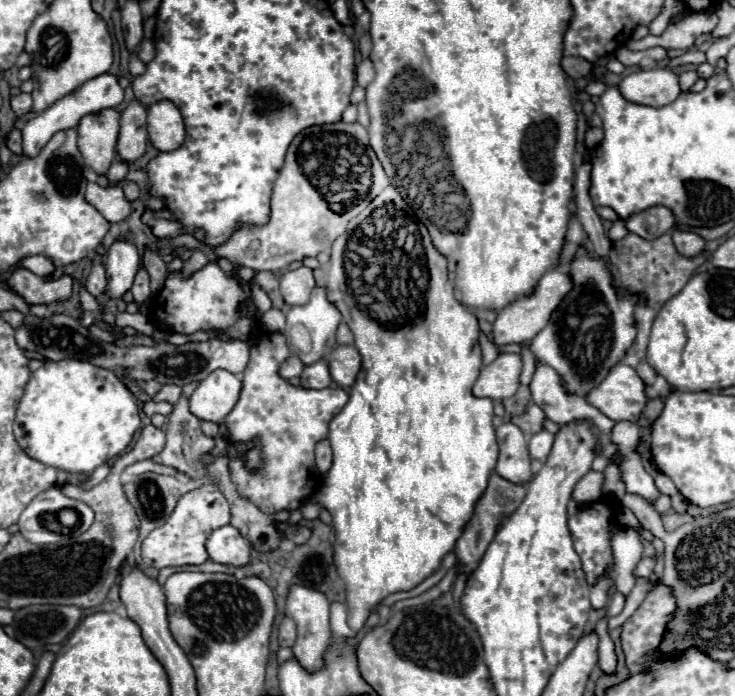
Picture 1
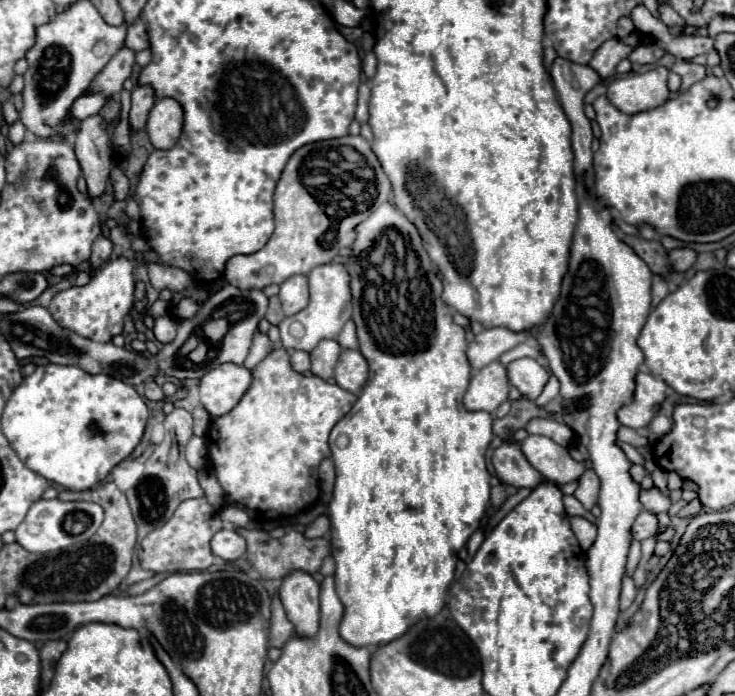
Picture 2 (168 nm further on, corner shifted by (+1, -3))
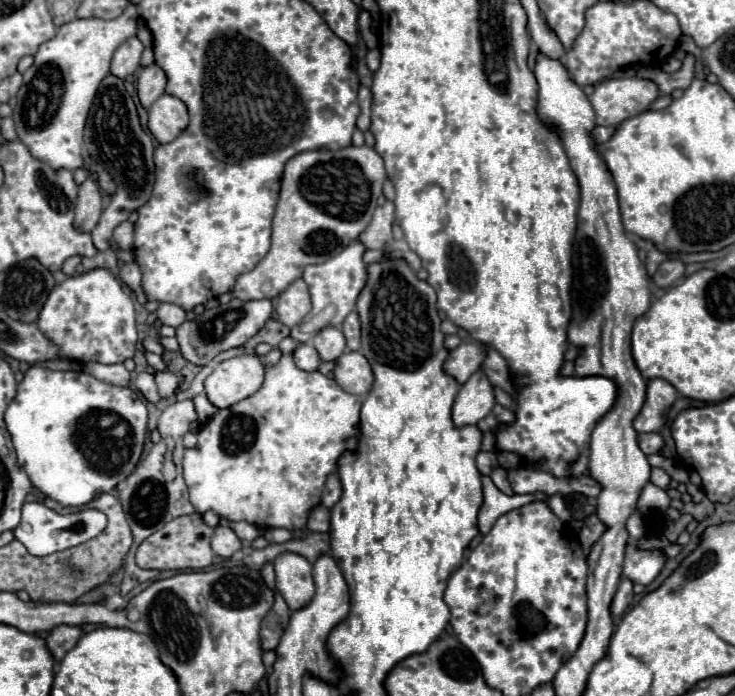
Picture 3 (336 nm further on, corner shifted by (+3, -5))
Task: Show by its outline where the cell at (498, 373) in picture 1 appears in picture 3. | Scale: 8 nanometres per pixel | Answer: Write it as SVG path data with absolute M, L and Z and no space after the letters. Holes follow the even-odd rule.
M483 369L473 373L465 385L461 385L457 399L453 403L453 423L457 427L463 425L475 425L483 417L491 413L495 405L495 393L493 385L489 383L489 377Z

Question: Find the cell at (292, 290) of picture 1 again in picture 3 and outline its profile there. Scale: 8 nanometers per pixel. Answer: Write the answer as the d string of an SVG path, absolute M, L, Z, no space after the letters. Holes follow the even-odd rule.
M303 279L293 281L279 297L277 297L277 317L283 325L293 327L297 325L297 321L301 321L305 317L305 313L309 313L311 309L311 301L309 301L309 291Z

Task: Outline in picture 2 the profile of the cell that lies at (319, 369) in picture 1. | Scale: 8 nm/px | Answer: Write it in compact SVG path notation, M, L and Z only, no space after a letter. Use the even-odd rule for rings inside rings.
M323 339L315 351L311 351L311 373L321 379L333 377L333 369L341 351L343 347L339 347L335 339Z

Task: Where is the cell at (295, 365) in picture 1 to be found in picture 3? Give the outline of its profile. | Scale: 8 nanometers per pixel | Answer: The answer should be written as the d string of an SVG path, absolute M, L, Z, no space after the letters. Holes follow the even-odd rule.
M305 343L305 345L299 345L295 351L293 351L293 361L299 369L303 371L315 371L319 367L319 357L317 357L317 351L313 349L311 343Z

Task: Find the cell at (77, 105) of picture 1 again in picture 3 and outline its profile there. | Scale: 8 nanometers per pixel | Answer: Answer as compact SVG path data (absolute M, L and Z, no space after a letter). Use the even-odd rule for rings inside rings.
M137 37L127 39L123 45L117 47L111 59L111 75L125 79L139 67L139 59L143 53L143 43Z

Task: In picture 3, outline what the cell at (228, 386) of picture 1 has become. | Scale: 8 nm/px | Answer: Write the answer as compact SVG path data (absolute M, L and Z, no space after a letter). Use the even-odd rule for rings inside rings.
M253 353L221 361L205 379L207 399L217 409L227 409L253 395L263 383L261 359Z

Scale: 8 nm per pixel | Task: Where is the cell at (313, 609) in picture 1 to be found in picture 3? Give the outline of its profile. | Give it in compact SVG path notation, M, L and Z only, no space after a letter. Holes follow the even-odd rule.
M283 553L277 557L275 575L277 591L283 595L291 611L303 609L313 599L313 565L295 553Z

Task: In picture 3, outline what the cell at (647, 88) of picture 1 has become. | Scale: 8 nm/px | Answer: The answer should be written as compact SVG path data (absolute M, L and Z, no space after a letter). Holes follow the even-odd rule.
M636 76L612 77L601 81L595 87L595 93L589 97L589 101L591 101L593 109L595 109L599 125L617 125L623 119L629 119L629 117L635 117L635 115L647 111L649 105L657 99L657 95L659 95L659 87L651 79L641 79L641 77Z

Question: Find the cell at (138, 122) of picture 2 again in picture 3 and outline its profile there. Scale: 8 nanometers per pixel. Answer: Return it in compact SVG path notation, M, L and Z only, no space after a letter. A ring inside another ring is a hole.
M149 65L141 69L137 79L137 93L141 105L149 109L165 93L165 73L161 73L157 65Z

